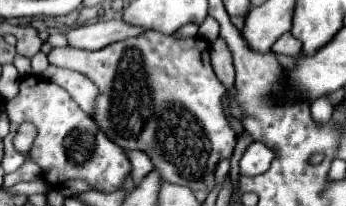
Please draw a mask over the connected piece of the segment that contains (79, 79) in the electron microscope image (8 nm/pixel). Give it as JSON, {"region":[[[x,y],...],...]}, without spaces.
{"region":[[[49,64],[47,70],[43,72],[43,78],[63,86],[71,94],[71,98],[81,106],[81,110],[85,114],[95,116],[95,98],[99,94],[99,88],[87,76],[83,76],[75,70],[67,70],[67,68],[59,68],[59,66]]]}

